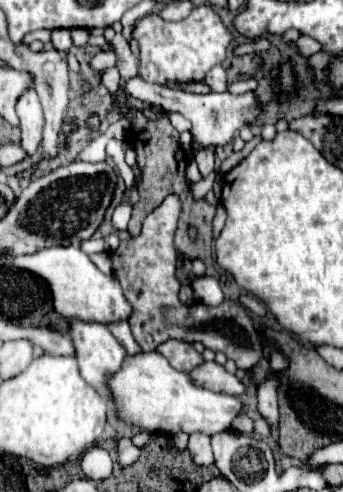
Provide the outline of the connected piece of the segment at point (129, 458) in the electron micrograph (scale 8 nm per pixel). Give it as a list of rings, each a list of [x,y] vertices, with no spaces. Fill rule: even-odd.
[[[121,438],[119,440],[119,464],[129,466],[141,456],[141,448],[131,442],[131,438]]]

